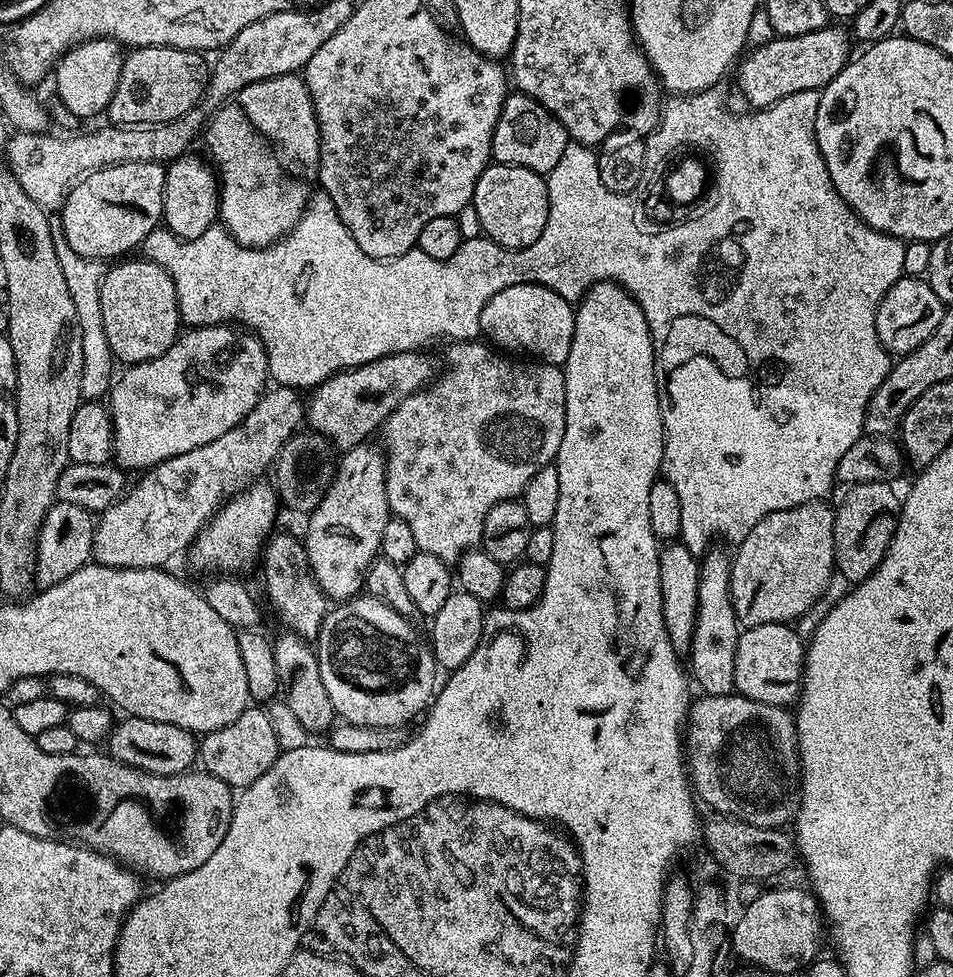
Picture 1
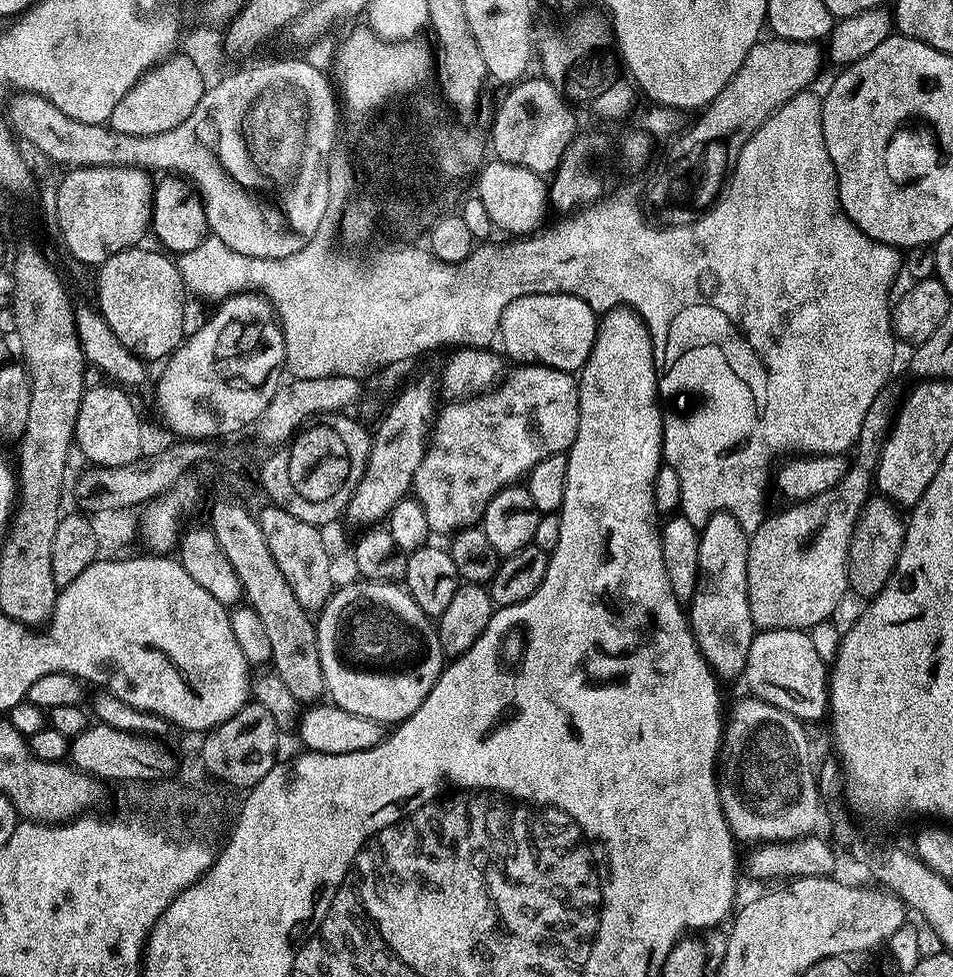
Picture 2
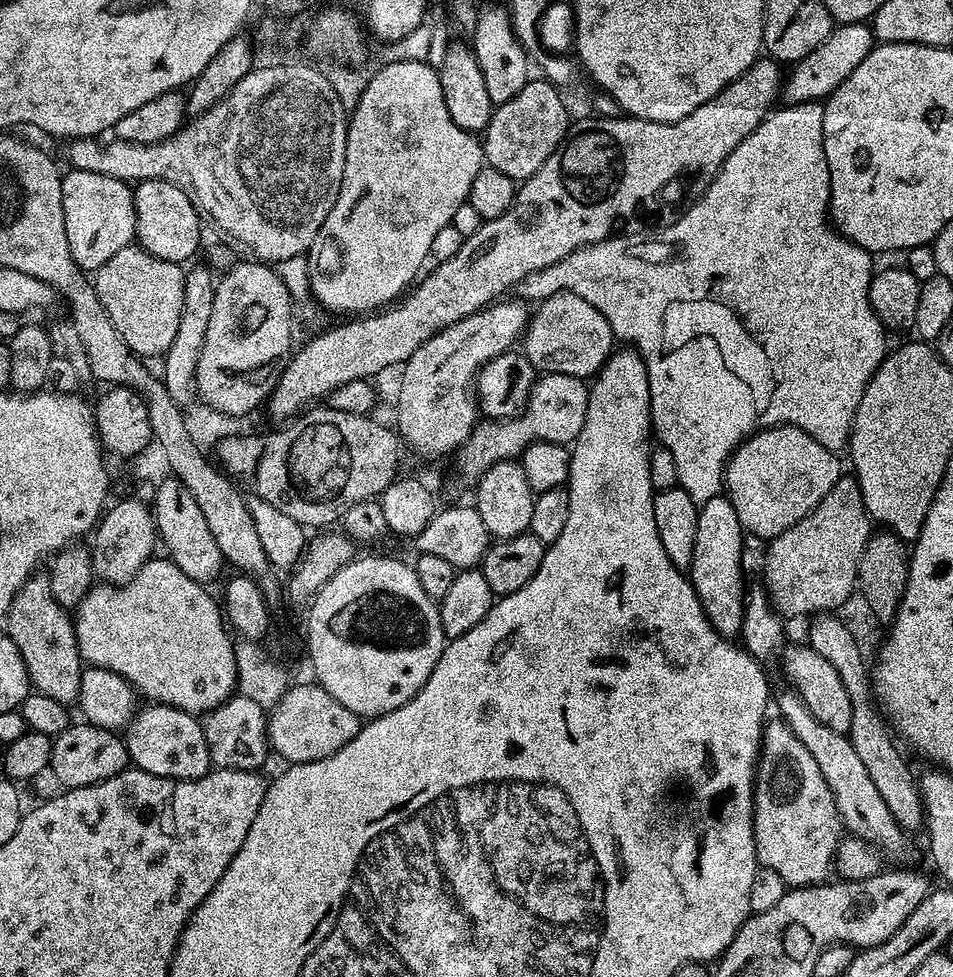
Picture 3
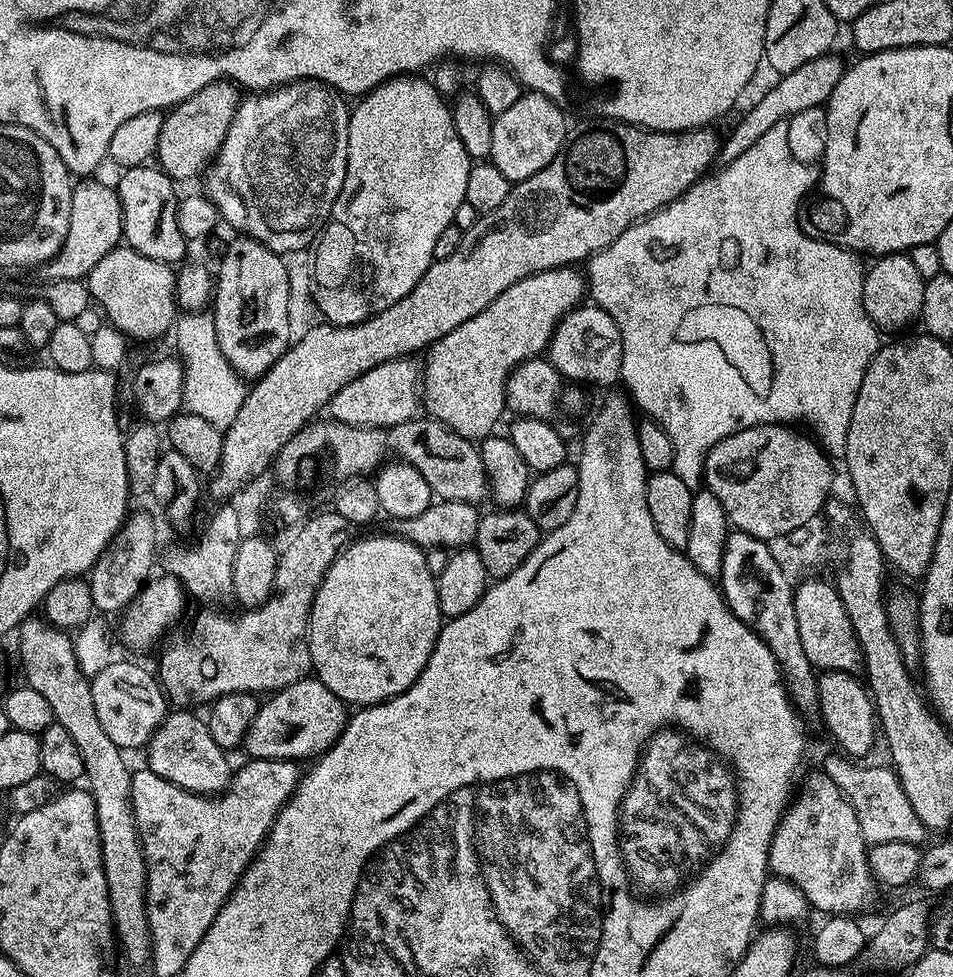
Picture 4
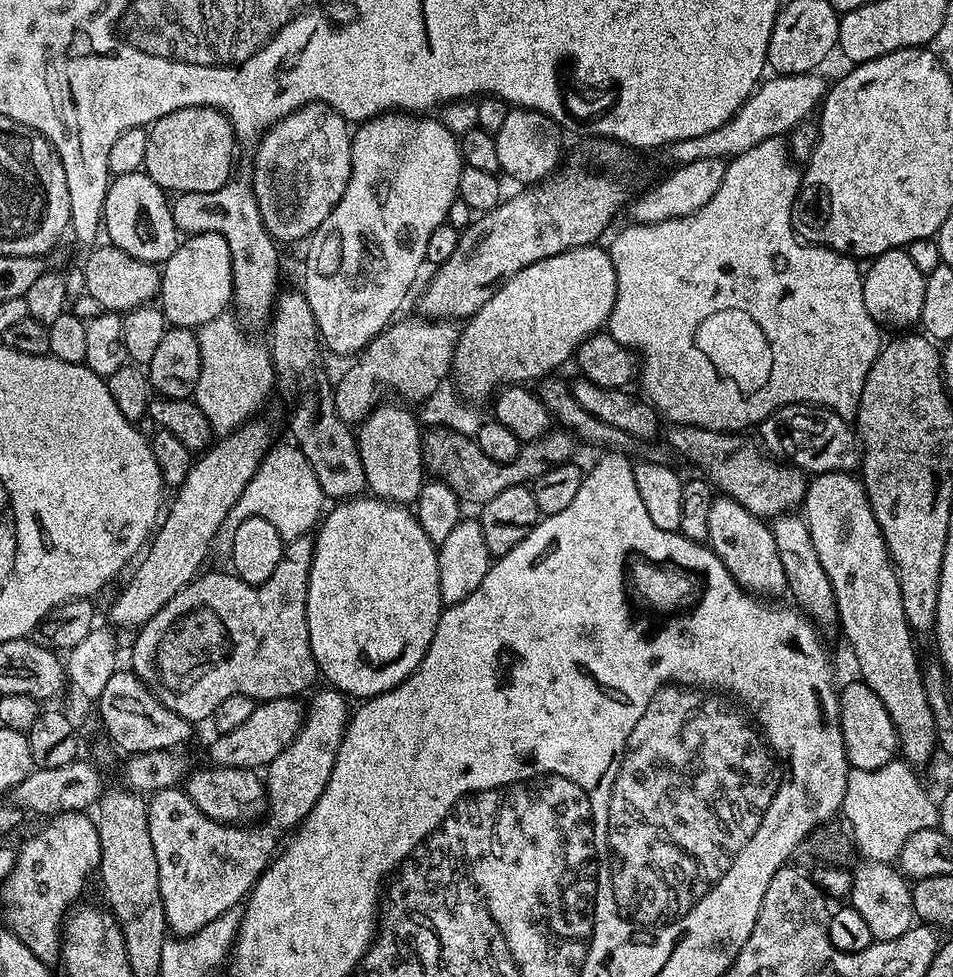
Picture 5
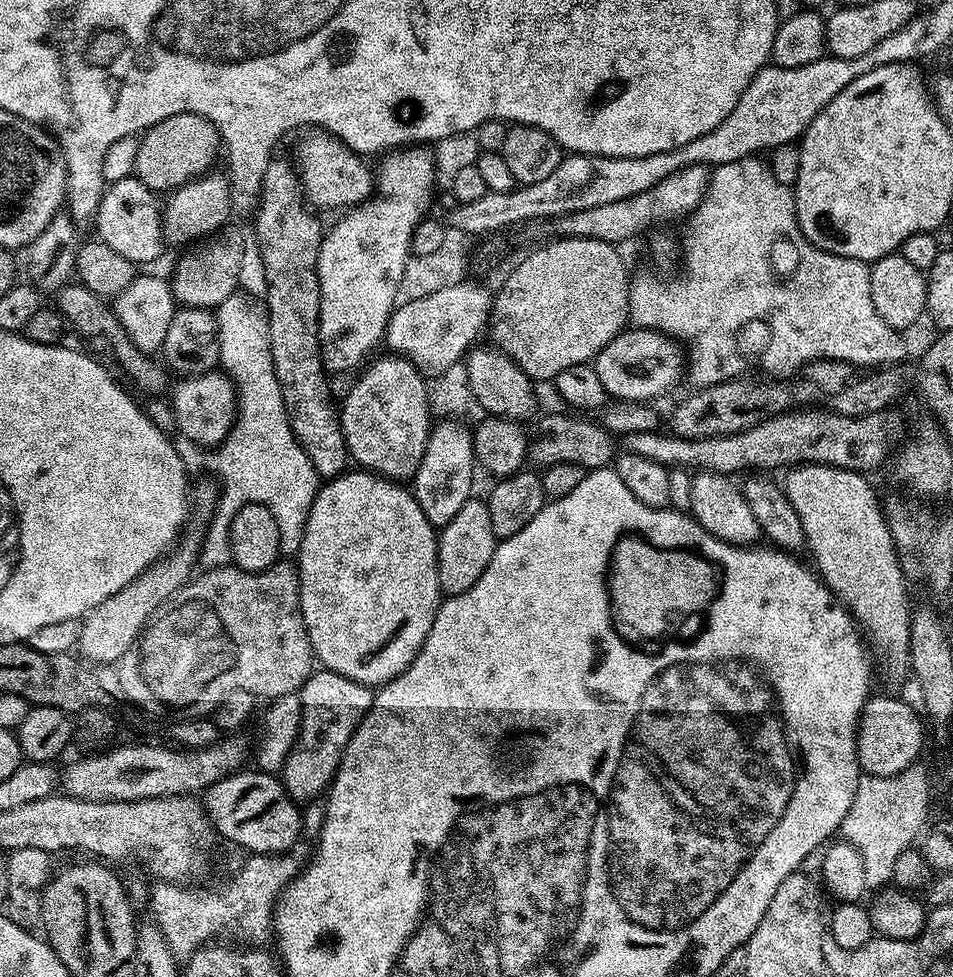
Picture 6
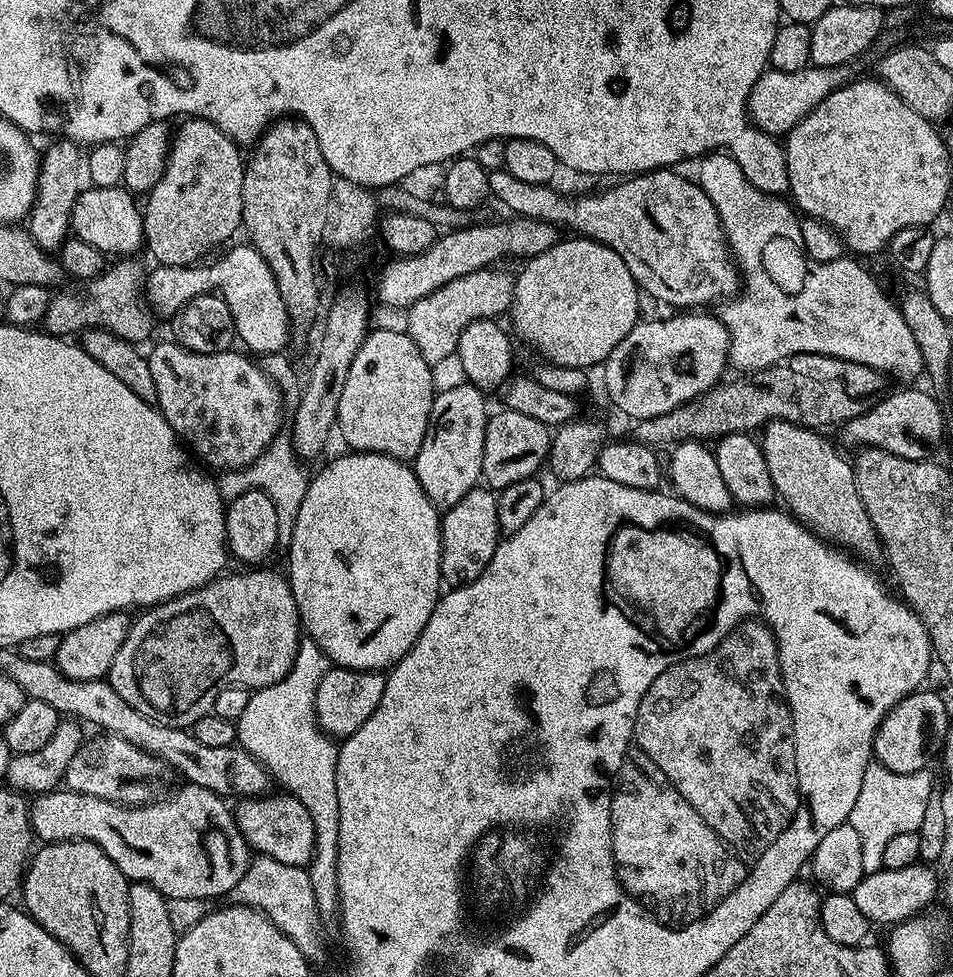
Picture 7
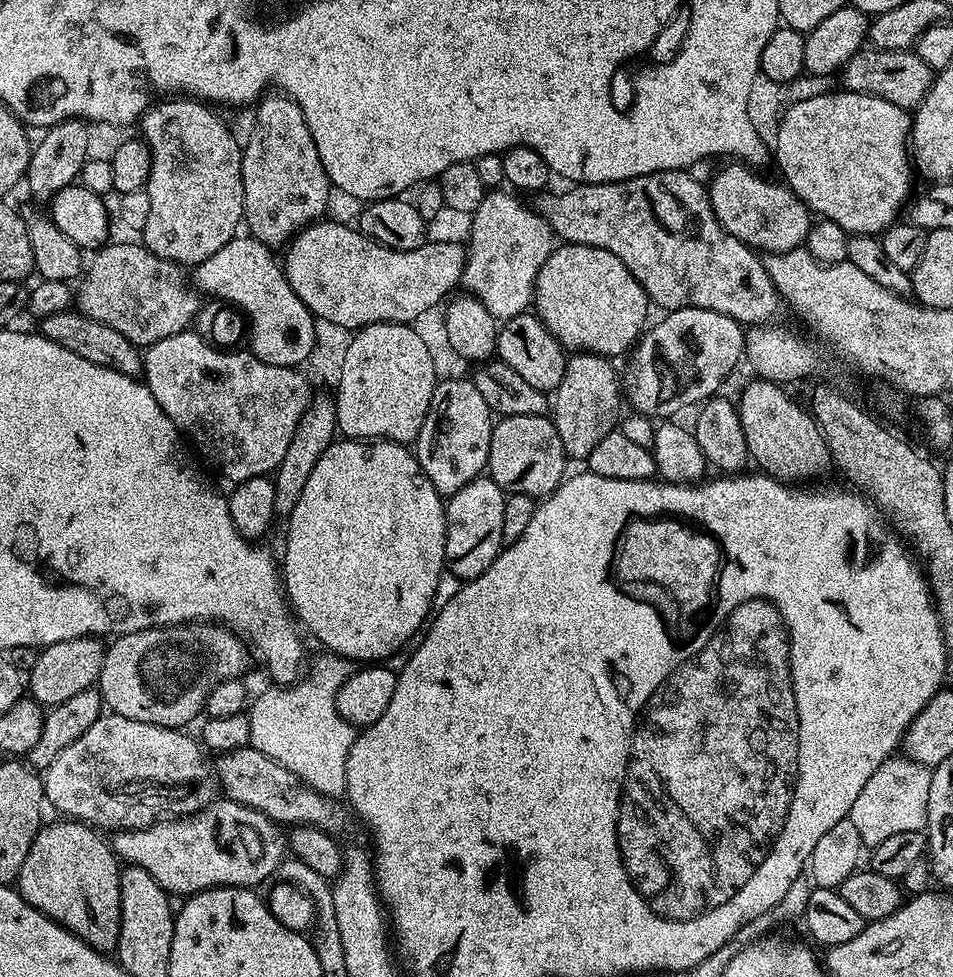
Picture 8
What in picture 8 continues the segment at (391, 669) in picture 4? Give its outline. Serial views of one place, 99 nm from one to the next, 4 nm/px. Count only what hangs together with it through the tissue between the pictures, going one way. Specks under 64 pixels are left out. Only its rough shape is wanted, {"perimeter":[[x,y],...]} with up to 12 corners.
{"perimeter":[[337,439],[282,587],[327,651],[387,661],[440,588],[445,501],[411,447]]}

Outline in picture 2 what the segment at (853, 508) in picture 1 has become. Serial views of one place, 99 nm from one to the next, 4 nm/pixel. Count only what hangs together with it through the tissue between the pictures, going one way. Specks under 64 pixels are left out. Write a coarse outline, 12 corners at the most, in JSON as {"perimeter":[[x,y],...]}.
{"perimeter":[[885,496],[861,504],[848,587],[871,598],[892,577],[905,517]]}

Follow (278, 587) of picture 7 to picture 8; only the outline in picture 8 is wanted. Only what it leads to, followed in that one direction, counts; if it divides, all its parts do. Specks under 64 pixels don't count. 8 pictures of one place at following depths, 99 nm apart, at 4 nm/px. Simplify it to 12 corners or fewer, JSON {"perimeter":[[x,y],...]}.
{"perimeter":[[215,623],[107,645],[107,711],[180,730],[218,682],[243,677]]}

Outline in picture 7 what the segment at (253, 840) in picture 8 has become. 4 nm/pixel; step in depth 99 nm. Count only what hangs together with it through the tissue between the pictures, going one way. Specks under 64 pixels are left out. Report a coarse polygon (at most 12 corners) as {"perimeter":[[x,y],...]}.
{"perimeter":[[185,783],[115,804],[31,801],[37,841],[94,842],[168,900],[229,895],[252,861],[227,801]]}

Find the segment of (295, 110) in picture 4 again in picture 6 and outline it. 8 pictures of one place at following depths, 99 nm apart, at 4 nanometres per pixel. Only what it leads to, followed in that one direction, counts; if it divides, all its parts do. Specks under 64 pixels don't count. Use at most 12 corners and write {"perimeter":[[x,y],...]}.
{"perimeter":[[323,130],[296,148],[309,205],[347,209],[374,192],[374,172]]}

